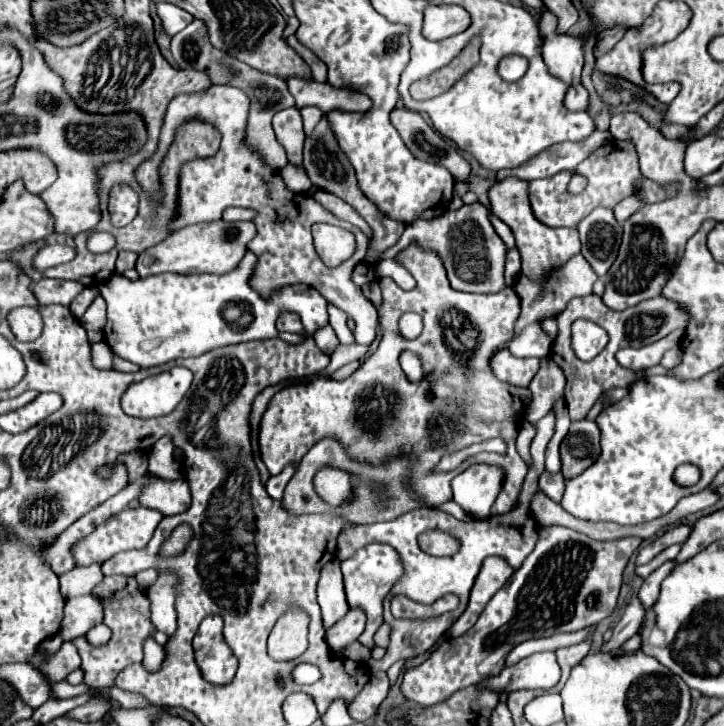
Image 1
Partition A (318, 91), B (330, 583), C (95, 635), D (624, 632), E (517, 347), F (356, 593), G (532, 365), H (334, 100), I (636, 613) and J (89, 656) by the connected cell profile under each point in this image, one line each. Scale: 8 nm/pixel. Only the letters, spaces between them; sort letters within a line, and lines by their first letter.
A H
B
C
D I
E
F
G
J

